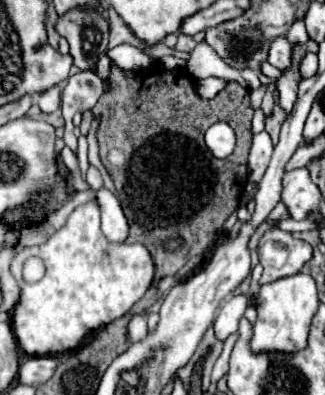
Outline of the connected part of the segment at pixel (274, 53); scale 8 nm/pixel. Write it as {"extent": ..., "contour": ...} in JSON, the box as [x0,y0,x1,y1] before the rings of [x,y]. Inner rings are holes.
{"extent":[268,37,294,69],"contour":[[[278,37],[268,51],[268,63],[278,67],[278,69],[290,69],[292,67],[292,57],[294,57],[294,49],[292,45],[286,41],[286,37]]]}

